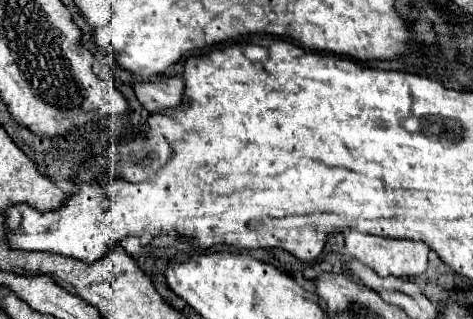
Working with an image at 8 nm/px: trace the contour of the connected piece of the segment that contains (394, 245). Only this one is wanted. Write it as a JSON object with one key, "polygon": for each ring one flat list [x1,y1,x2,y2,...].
{"polygon":[[348,231,346,233,346,249,352,257,360,259,368,267,372,267,378,275,396,275,396,277,412,277,412,275,422,275,426,271,426,255,428,255,428,245,422,241,412,241,412,239,388,239,380,235,370,235,370,233,360,233,360,231]]}

